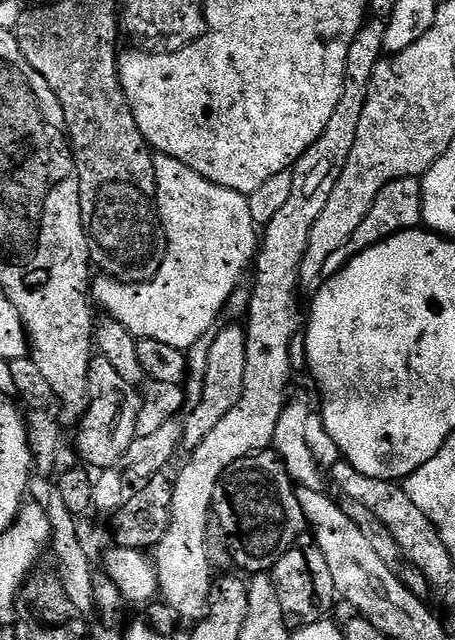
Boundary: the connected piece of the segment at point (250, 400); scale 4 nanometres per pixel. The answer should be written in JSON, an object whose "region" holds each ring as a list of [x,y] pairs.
{"region":[[[373,16],[366,21],[362,26],[360,32],[355,36],[355,40],[351,44],[351,52],[347,52],[347,68],[345,69],[345,87],[343,88],[343,96],[339,100],[339,108],[335,108],[334,114],[331,116],[330,122],[327,124],[327,128],[323,132],[323,136],[319,136],[319,140],[315,140],[315,144],[311,144],[311,148],[307,148],[307,152],[303,152],[303,156],[298,160],[297,165],[292,167],[292,173],[294,178],[294,184],[291,191],[291,196],[288,197],[287,204],[284,204],[283,208],[276,213],[275,218],[263,226],[263,237],[259,242],[259,249],[255,259],[255,269],[253,274],[253,286],[251,285],[251,293],[249,296],[249,309],[247,311],[247,329],[245,331],[245,347],[247,348],[247,372],[243,375],[243,396],[239,396],[239,404],[235,404],[235,408],[231,408],[231,412],[227,412],[227,416],[223,416],[223,420],[219,420],[219,425],[205,437],[203,444],[199,444],[188,455],[189,459],[185,462],[185,467],[178,472],[172,479],[173,495],[171,496],[171,516],[170,523],[167,526],[166,535],[159,540],[155,547],[155,561],[157,564],[157,579],[161,585],[159,594],[164,603],[170,605],[175,609],[181,619],[186,623],[196,624],[206,617],[209,608],[209,590],[213,586],[214,579],[209,578],[209,550],[205,545],[209,542],[209,522],[211,526],[211,511],[213,508],[213,497],[215,496],[215,488],[219,484],[219,480],[223,476],[223,472],[227,472],[227,468],[231,468],[231,464],[235,464],[239,460],[243,460],[247,456],[252,454],[258,454],[260,450],[270,449],[273,445],[273,437],[275,436],[275,428],[279,425],[279,416],[283,416],[283,408],[287,401],[287,393],[285,389],[289,386],[289,369],[294,369],[295,364],[291,360],[291,340],[295,337],[303,326],[303,306],[297,303],[297,290],[301,286],[301,265],[303,264],[303,256],[307,252],[307,240],[311,236],[311,228],[315,224],[315,220],[319,220],[319,212],[323,212],[323,208],[327,205],[327,199],[331,196],[332,190],[335,188],[335,184],[339,180],[339,176],[343,172],[343,168],[347,164],[347,156],[351,156],[351,147],[355,145],[355,132],[359,132],[359,119],[363,116],[363,104],[367,104],[367,92],[369,91],[369,85],[371,84],[371,72],[375,72],[375,64],[380,62],[383,55],[386,53],[385,49],[385,22],[382,19]]]}

